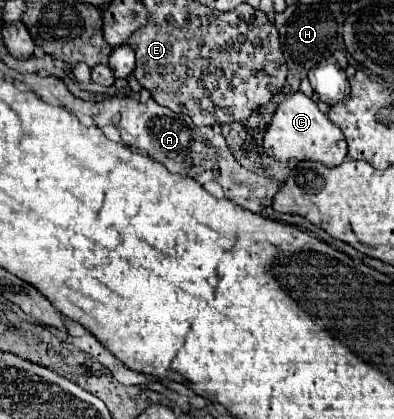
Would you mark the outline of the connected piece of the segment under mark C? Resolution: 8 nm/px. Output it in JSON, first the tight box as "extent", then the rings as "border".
{"extent":[264,91,346,167],"border":[[[296,91],[278,105],[264,135],[264,153],[276,161],[310,159],[326,167],[336,167],[346,159],[346,141],[340,127],[336,127],[310,97],[306,97],[302,91]]]}

